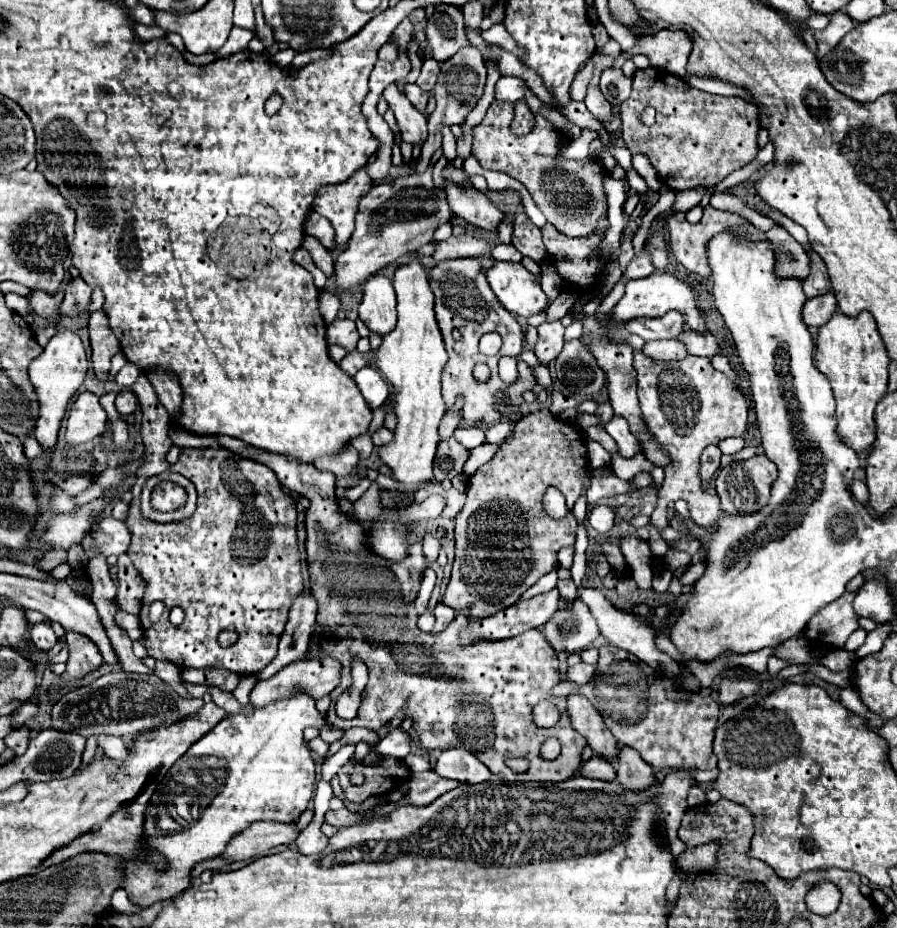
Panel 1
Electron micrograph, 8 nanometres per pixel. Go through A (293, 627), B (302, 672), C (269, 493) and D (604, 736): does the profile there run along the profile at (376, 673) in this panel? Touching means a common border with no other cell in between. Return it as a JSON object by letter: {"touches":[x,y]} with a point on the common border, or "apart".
{"A":{"touches":[315,623]},"B":{"touches":[336,660]},"C":{"touches":[258,462]},"D":{"touches":[572,725]}}

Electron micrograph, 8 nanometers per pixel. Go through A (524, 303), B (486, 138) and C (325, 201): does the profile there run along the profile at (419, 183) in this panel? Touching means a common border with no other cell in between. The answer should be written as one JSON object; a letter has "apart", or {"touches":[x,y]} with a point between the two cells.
{"A":"apart","B":"apart","C":{"touches":[357,212]}}

